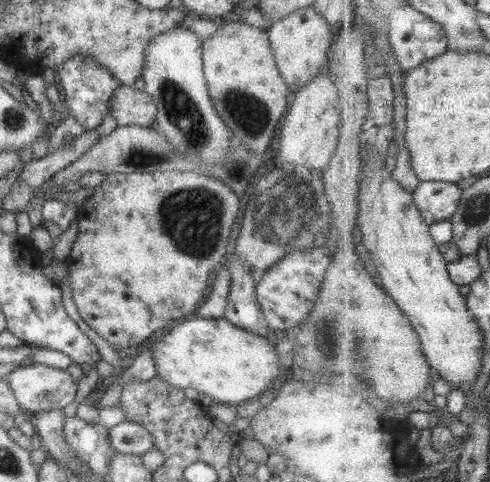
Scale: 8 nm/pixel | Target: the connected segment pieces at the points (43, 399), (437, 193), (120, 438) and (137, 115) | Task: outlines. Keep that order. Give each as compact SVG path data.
M33 363L28 366L18 366L9 373L8 384L12 387L22 412L30 411L32 414L54 409L64 409L74 402L78 380L72 378L65 367L52 368L43 364Z
M421 181L414 193L418 209L422 210L426 222L432 226L437 222L452 220L462 206L465 190L457 183Z
M122 422L110 429L110 441L116 453L146 454L154 447L154 438L150 432L136 422Z
M121 84L110 98L110 112L118 126L150 126L157 118L157 106L145 91Z

